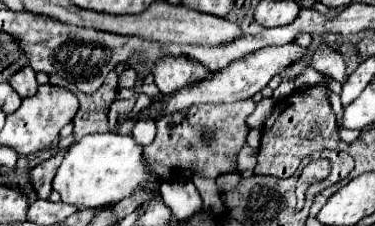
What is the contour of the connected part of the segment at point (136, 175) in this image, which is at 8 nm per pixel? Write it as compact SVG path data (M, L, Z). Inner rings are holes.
M119 133L85 135L67 149L53 177L53 189L61 195L63 203L77 205L81 209L91 209L121 201L129 197L137 185L145 181L157 183L157 177L153 177L153 173L149 171L149 165L143 161L141 151L143 149L129 135L119 135Z

